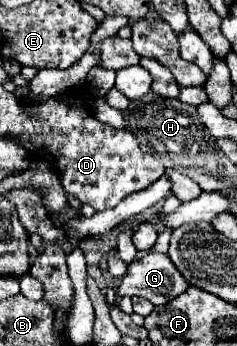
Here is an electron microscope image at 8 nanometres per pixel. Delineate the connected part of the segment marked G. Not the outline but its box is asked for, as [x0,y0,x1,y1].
[119,253,187,307]

